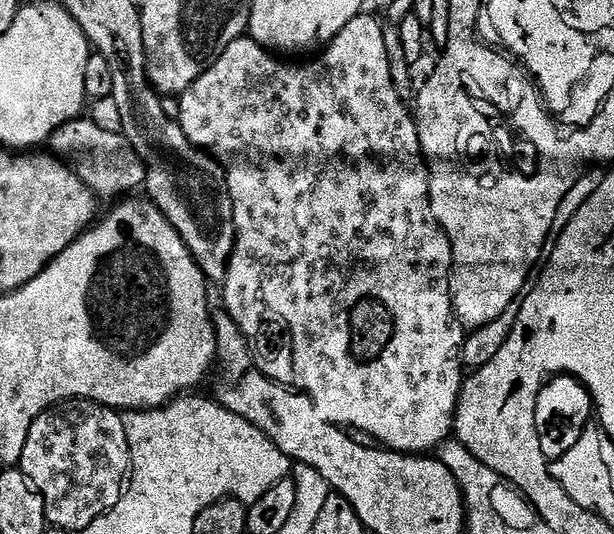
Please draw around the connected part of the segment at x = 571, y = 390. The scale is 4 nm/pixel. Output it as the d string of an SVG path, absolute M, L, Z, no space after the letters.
M558 375L540 384L540 394L534 398L534 446L535 463L543 473L554 480L555 464L578 442L578 438L590 430L590 404L582 381L574 376Z

